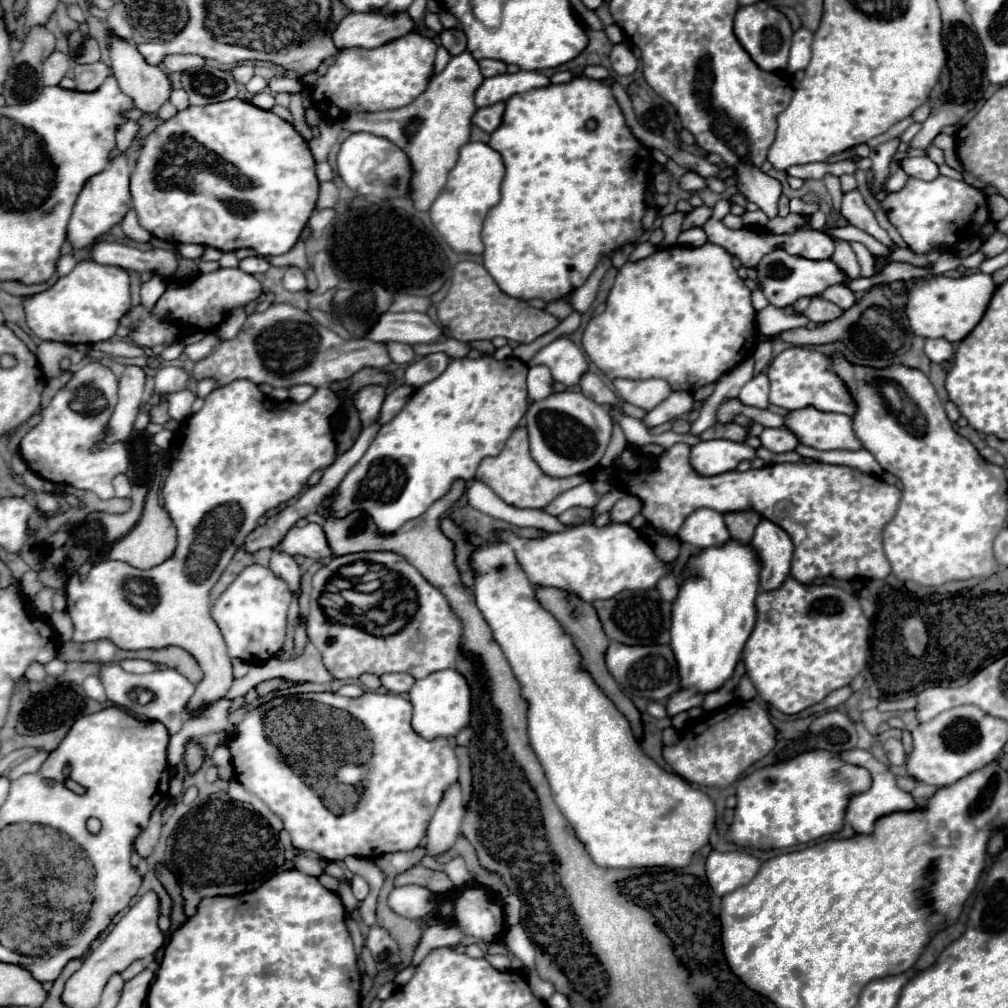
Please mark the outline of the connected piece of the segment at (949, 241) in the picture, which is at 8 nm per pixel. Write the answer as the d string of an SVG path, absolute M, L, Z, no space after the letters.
M938 176L930 182L908 178L902 190L886 194L882 208L886 210L890 224L896 226L898 234L916 254L926 254L932 250L952 252L962 240L962 234L964 238L974 236L990 220L988 198L962 180L952 180L946 176Z

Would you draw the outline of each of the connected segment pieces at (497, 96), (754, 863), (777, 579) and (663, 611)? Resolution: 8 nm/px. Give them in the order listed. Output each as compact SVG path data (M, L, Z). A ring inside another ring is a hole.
M518 70L516 74L500 74L486 78L474 94L474 102L478 108L490 106L496 102L504 102L514 94L548 86L550 80L534 70Z
M714 850L706 860L706 876L716 896L724 896L748 884L760 870L760 858L744 850L718 852Z
M762 518L760 524L756 526L750 544L756 548L758 558L762 562L762 570L760 570L762 590L778 588L784 582L784 578L790 574L790 562L794 552L790 536L778 524Z
M650 588L650 590L624 590L614 598L608 600L598 600L594 602L594 608L598 612L598 618L602 622L604 634L622 644L668 644L670 634L670 602L664 602L660 594Z

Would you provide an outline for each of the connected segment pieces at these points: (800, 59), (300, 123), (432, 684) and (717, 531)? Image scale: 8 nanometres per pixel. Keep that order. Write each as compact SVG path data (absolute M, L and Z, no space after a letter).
M800 28L792 36L792 48L788 58L788 72L794 74L798 70L804 70L810 62L810 44L812 44L812 32L806 28Z
M294 92L290 94L292 102L290 102L290 112L294 116L294 128L306 138L306 140L312 140L312 130L304 124L304 104L302 104L302 94L300 92Z
M440 670L432 672L422 680L416 680L412 690L408 692L410 702L414 706L412 710L412 728L416 734L420 734L424 740L436 740L436 738L448 738L456 736L462 728L470 724L470 686L466 678L458 670Z
M700 508L680 528L680 540L690 542L696 548L708 548L730 540L730 532L724 524L720 512L710 508Z

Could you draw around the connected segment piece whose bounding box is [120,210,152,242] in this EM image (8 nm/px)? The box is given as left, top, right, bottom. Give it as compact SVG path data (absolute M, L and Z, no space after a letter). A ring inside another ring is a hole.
M130 210L130 212L124 216L124 220L122 220L120 226L122 226L124 234L126 234L130 240L134 240L134 242L148 242L148 240L152 238L152 234L138 224L134 210Z

